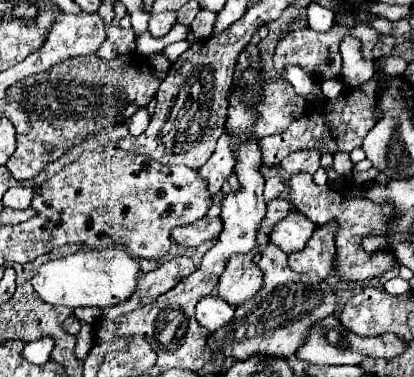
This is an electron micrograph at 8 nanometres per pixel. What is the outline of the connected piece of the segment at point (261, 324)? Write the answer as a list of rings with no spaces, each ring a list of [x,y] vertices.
[[[272,242],[264,252],[256,254],[256,264],[264,272],[262,290],[236,308],[234,320],[230,320],[228,326],[214,332],[214,340],[210,344],[212,348],[224,350],[226,356],[236,360],[244,360],[252,354],[290,358],[306,342],[310,328],[318,324],[322,318],[336,312],[336,294],[324,280],[318,282],[316,276],[294,272],[286,264],[286,254]]]

